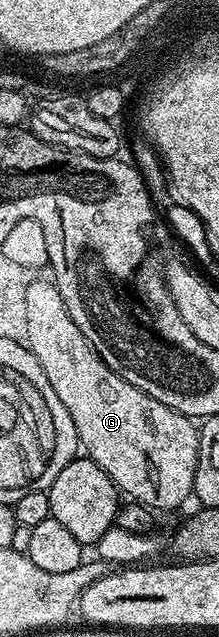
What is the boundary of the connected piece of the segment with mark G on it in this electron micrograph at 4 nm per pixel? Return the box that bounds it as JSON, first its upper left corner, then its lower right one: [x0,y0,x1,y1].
[29,279,199,509]

